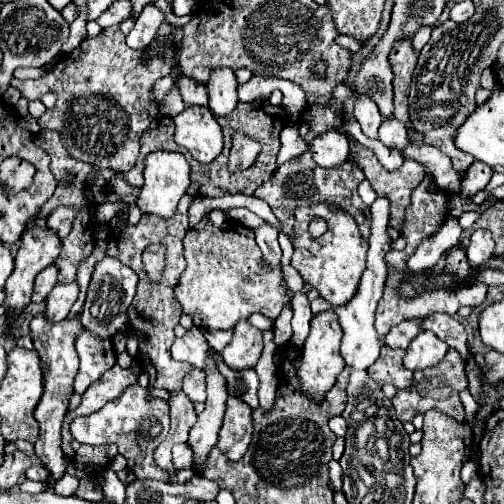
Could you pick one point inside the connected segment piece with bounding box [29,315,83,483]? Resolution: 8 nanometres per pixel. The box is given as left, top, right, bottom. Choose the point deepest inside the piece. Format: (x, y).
(55, 344)

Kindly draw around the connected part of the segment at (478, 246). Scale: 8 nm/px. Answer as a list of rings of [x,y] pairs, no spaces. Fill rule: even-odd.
[[[477,229],[471,235],[471,243],[467,247],[467,259],[469,265],[481,265],[483,261],[491,259],[495,255],[495,243],[491,239],[491,231],[489,229]]]

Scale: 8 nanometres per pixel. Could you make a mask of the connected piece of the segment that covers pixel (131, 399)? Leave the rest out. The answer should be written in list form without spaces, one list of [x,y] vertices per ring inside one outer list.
[[[139,385],[127,387],[123,397],[117,401],[107,403],[103,409],[79,417],[71,423],[69,431],[75,441],[79,443],[89,443],[89,445],[99,445],[99,443],[115,443],[119,447],[119,453],[127,459],[127,469],[133,471],[137,479],[159,479],[159,481],[169,481],[171,475],[169,471],[161,469],[153,453],[157,445],[167,437],[169,429],[169,405],[163,399],[149,399],[147,389]]]

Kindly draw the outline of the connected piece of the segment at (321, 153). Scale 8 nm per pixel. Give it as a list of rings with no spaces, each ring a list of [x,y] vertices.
[[[327,131],[309,143],[309,151],[319,167],[335,167],[349,159],[351,143],[347,135],[339,131]]]

